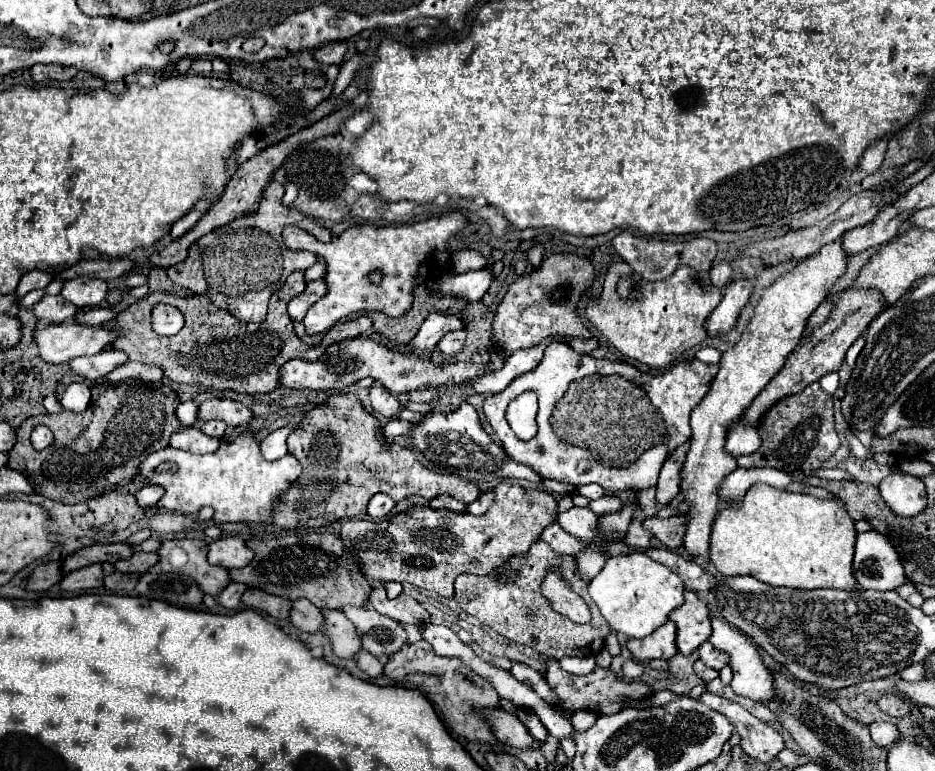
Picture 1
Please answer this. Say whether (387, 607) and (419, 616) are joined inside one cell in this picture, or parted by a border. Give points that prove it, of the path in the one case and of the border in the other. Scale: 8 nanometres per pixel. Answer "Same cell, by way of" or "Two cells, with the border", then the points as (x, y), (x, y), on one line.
Same cell, by way of (405, 611)

